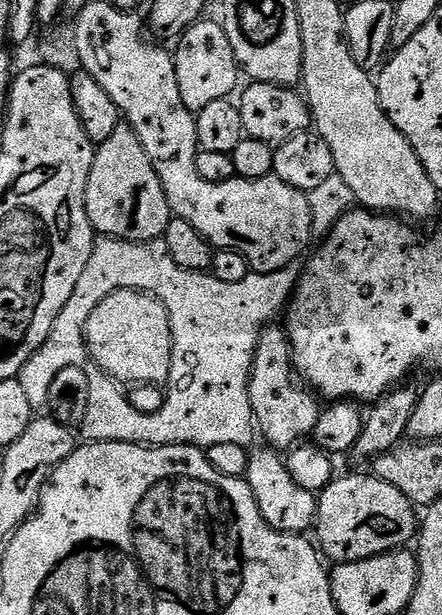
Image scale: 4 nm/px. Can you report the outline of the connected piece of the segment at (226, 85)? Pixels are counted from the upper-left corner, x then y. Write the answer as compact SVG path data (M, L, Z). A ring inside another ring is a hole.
M201 18L196 23L191 24L183 36L179 37L177 48L174 48L174 59L176 61L176 73L178 74L178 91L182 94L182 102L191 112L201 112L210 102L227 100L237 91L236 83L242 80L240 65L234 58L234 46L230 46L230 38L226 38L226 30L219 19L208 20Z

